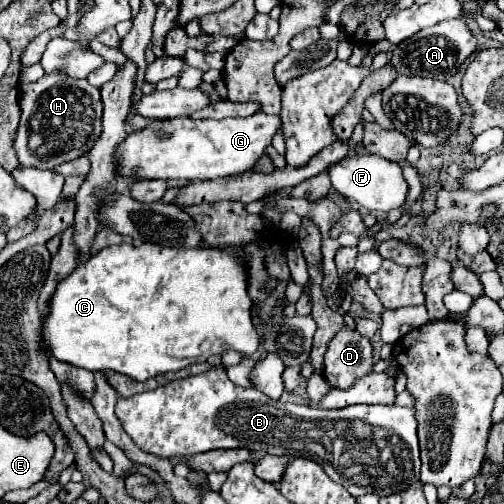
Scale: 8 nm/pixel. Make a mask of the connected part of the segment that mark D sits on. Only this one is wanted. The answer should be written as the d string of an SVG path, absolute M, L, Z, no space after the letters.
M344 325L328 343L324 355L324 379L336 387L350 387L358 377L372 373L372 345L368 337Z

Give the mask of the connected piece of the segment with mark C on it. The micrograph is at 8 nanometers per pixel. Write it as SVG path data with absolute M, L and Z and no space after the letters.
M142 243L140 247L134 245L114 245L114 247L104 247L96 255L92 255L88 261L78 263L78 267L64 277L54 295L50 297L46 317L42 321L42 345L46 347L46 355L52 355L58 361L70 363L74 367L84 367L88 371L116 371L122 375L128 375L130 379L136 381L146 381L150 377L156 377L160 373L168 371L178 371L190 365L192 361L206 361L210 355L220 355L228 349L240 351L242 355L252 355L258 345L260 337L252 325L250 319L250 297L246 291L246 267L242 267L242 255L238 251L216 251L216 249L206 249L206 247L160 247L154 243Z

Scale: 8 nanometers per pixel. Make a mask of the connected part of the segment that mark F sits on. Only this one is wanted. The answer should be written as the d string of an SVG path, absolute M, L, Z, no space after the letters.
M366 153L366 155L356 155L356 157L346 157L328 169L332 189L336 189L342 197L348 201L356 201L368 211L392 211L398 209L406 195L408 195L408 183L402 177L402 167L394 161L386 161L378 155Z

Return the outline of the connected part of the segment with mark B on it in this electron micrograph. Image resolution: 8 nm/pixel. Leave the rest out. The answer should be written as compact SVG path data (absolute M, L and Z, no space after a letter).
M222 365L212 367L206 373L172 381L154 391L138 393L128 399L118 399L116 415L130 435L130 439L146 453L158 457L174 457L174 455L196 455L212 449L248 449L256 457L266 453L292 457L310 457L316 461L326 475L344 485L350 495L360 497L374 493L378 497L402 493L408 487L418 485L420 475L420 453L418 453L418 437L416 437L416 419L412 407L398 405L354 405L344 409L320 409L312 405L296 405L296 403L280 403L262 395L256 389L244 389L230 383L226 369Z

